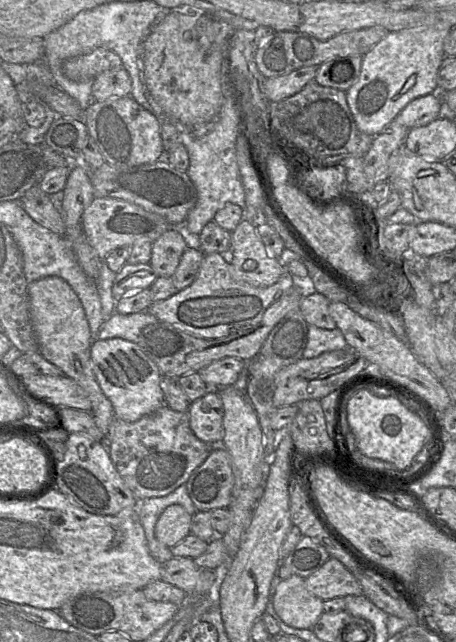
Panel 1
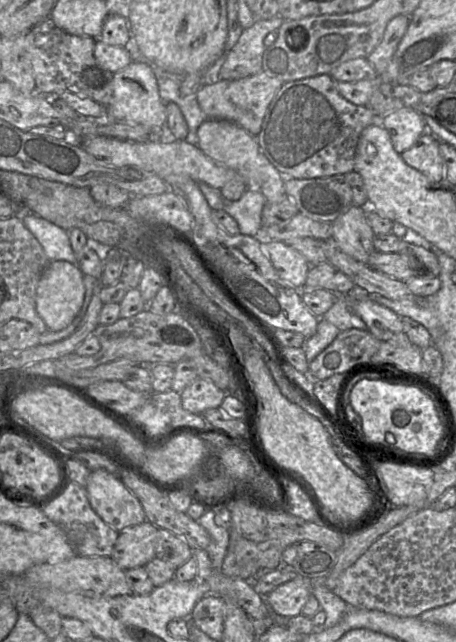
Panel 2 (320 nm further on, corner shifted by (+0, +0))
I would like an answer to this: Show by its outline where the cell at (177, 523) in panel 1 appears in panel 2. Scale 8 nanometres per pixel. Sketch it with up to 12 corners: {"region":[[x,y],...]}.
{"region":[[148,520],[119,532],[111,557],[123,570],[156,557]]}

